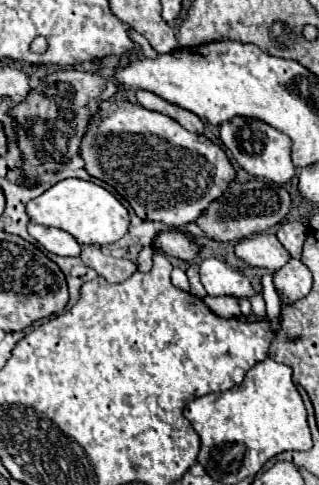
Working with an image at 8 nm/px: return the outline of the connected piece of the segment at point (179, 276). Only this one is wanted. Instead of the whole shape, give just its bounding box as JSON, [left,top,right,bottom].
[172,268,190,290]

